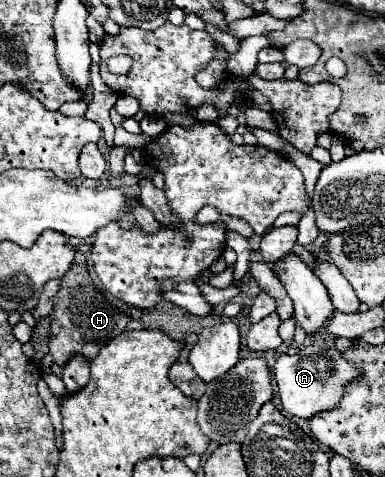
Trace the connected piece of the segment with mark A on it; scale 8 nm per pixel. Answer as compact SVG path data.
M314 343L302 347L300 353L280 355L274 363L272 375L278 383L278 393L282 399L284 413L310 419L314 417L314 413L334 409L334 405L338 405L338 401L342 399L346 385L350 381L358 381L362 377L362 371L350 365L350 361L346 361L340 351L328 347L326 343Z

